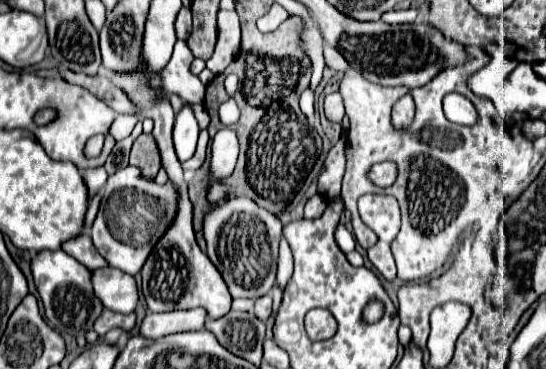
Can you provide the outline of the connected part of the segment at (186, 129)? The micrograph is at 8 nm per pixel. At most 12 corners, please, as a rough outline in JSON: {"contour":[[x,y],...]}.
{"contour":[[190,107],[176,115],[174,145],[184,163],[196,151],[198,123]]}

